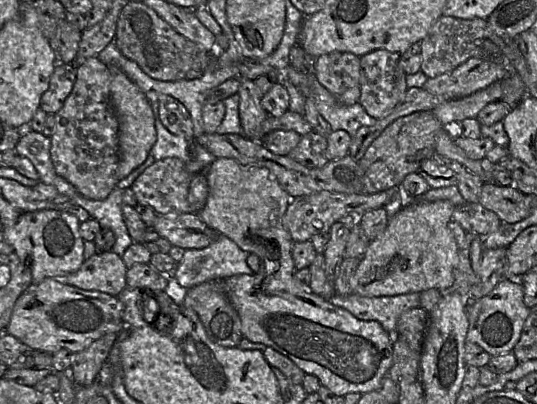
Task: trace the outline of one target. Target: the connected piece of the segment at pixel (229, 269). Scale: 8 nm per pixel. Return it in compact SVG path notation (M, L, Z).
M218 234L215 241L203 249L185 250L173 277L172 290L183 292L212 279L253 275L247 264L249 254L225 235Z

